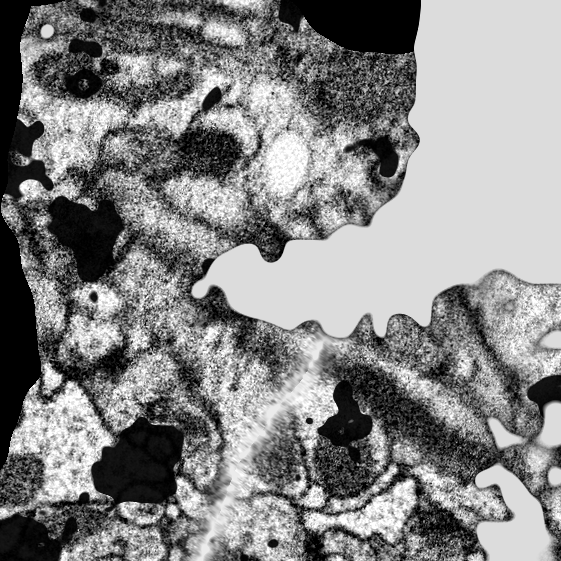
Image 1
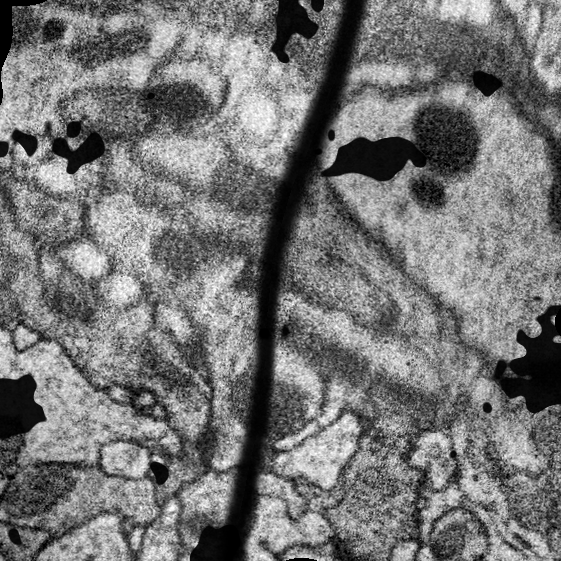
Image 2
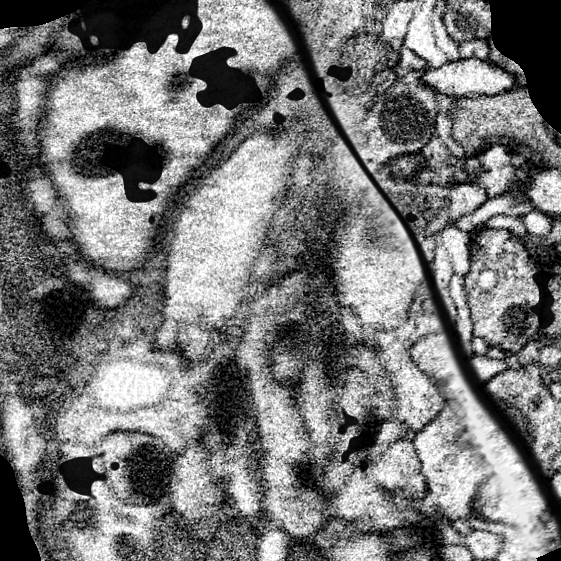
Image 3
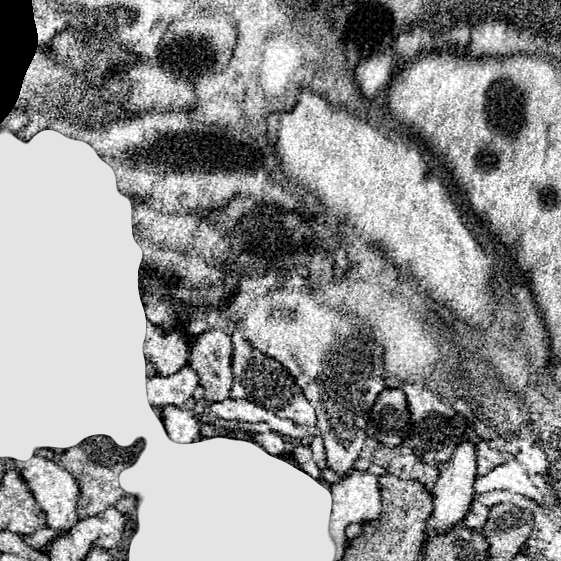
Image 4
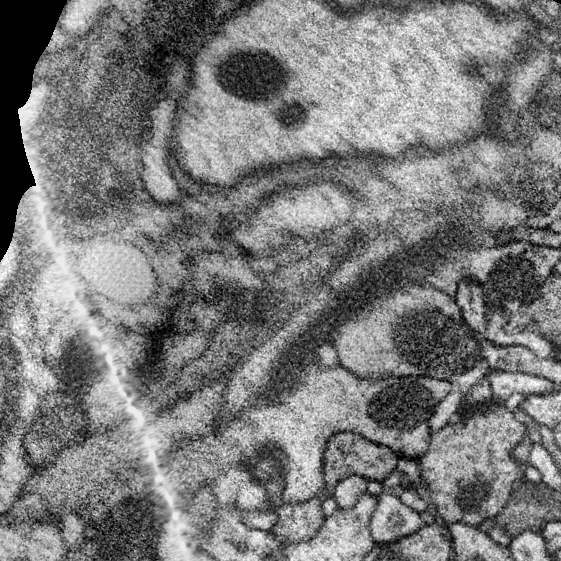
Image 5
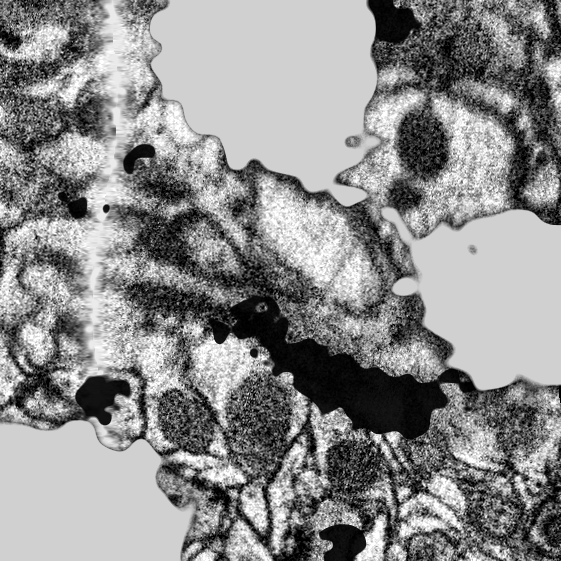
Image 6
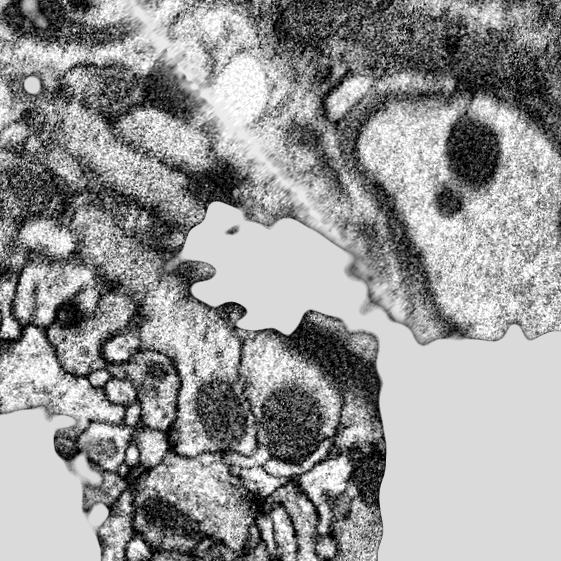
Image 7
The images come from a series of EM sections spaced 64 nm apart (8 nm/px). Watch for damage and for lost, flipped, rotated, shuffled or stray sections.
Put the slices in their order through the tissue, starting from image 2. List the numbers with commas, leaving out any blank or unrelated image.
2, 1, 7, 5, 6, 3, 4

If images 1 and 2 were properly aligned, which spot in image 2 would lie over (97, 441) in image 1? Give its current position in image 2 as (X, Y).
(77, 398)

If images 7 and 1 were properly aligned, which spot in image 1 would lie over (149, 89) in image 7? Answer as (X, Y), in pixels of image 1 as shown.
(182, 147)

